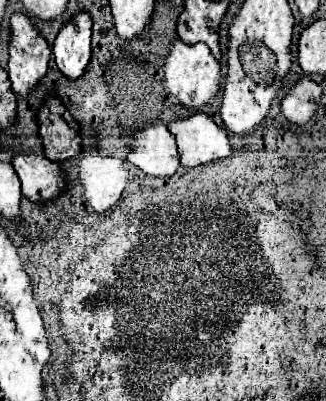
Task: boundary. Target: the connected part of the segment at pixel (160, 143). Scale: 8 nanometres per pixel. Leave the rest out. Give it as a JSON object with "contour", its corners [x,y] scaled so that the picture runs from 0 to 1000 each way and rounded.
{"contour":[[[512,314],[426,324],[402,349],[390,399],[445,434],[488,444],[531,439],[549,419],[549,379],[531,334],[512,324]]]}

